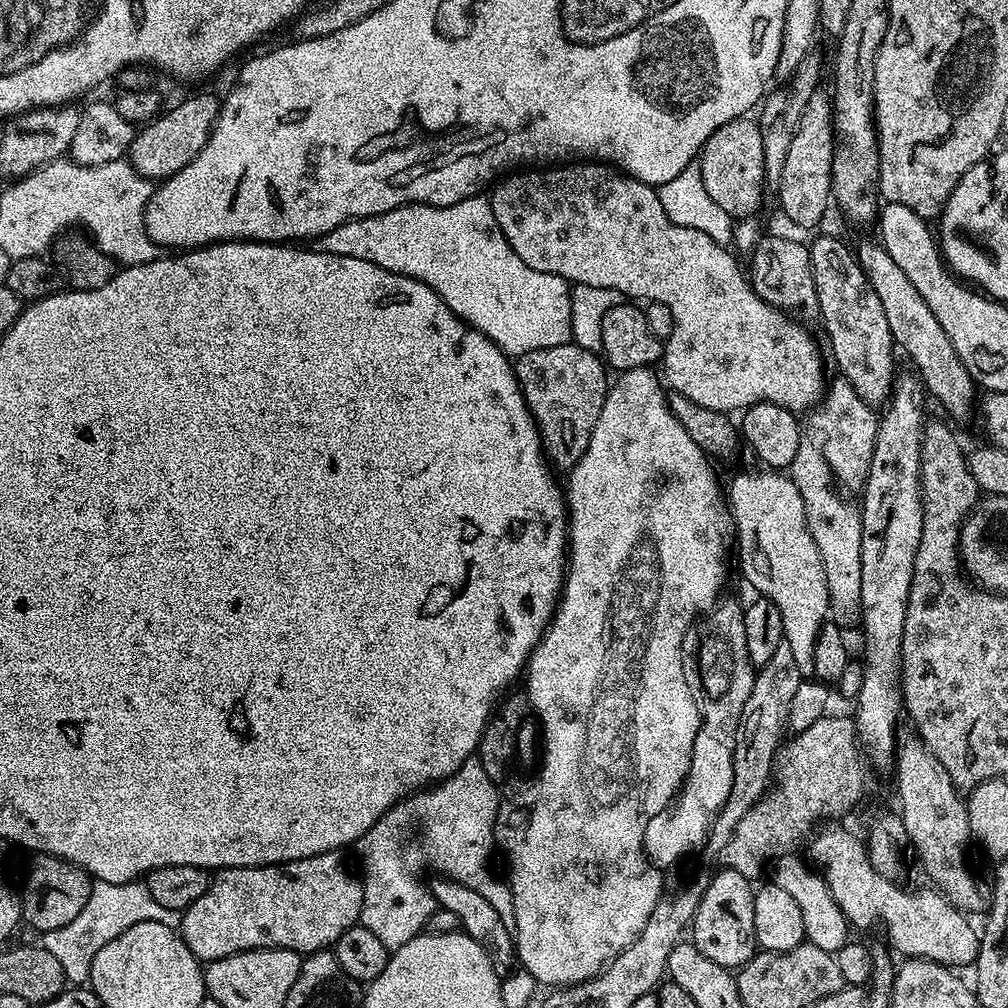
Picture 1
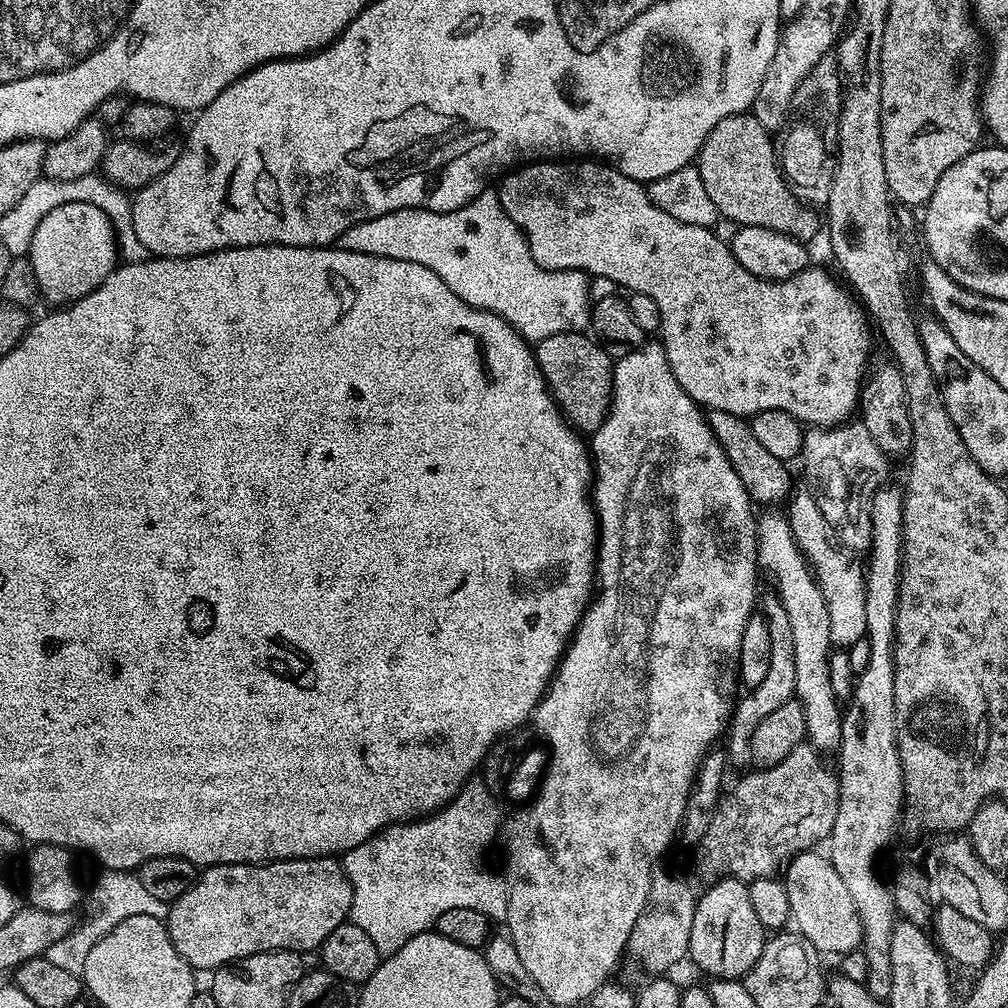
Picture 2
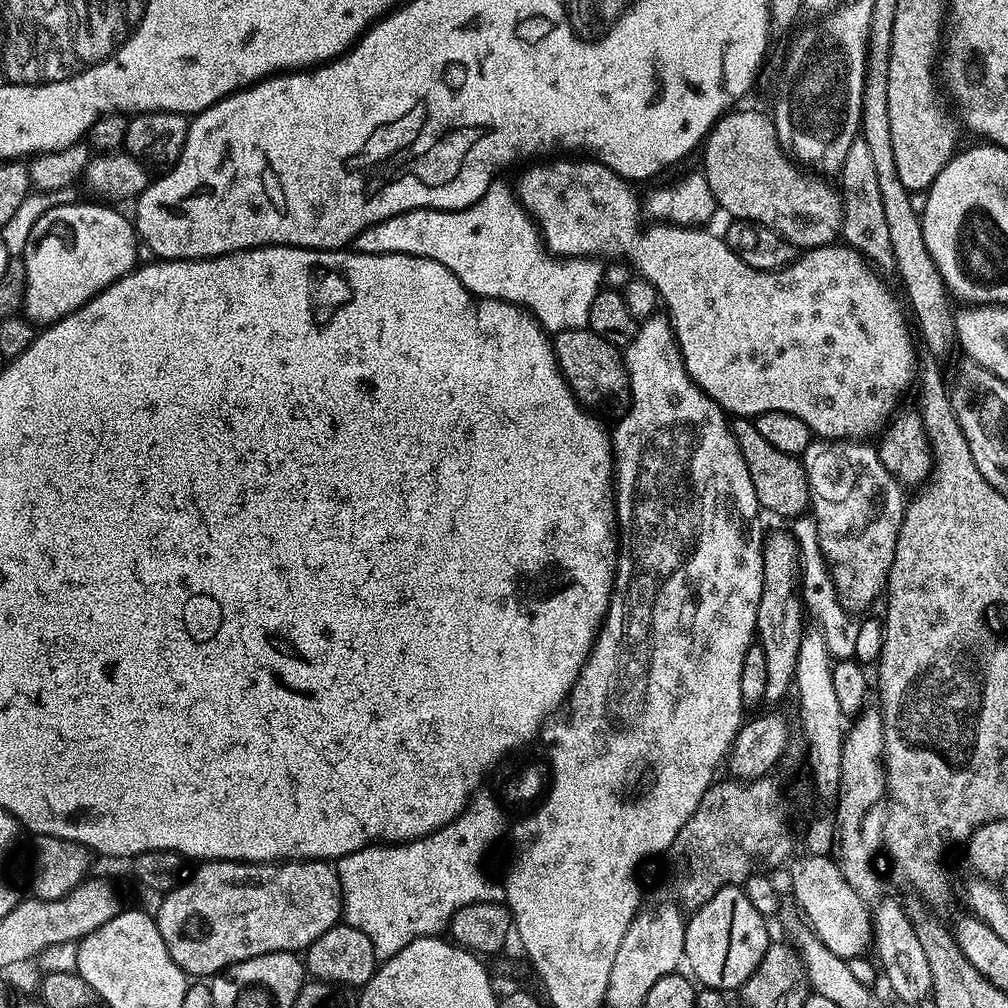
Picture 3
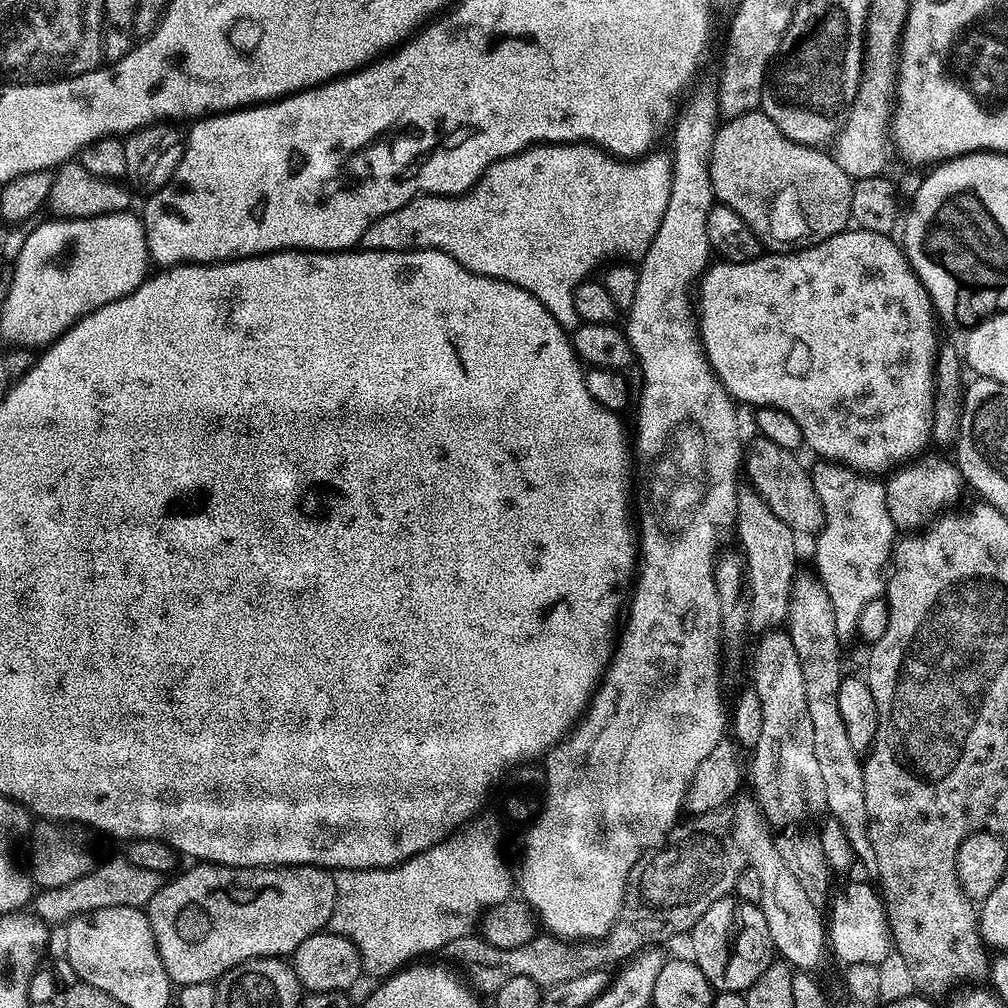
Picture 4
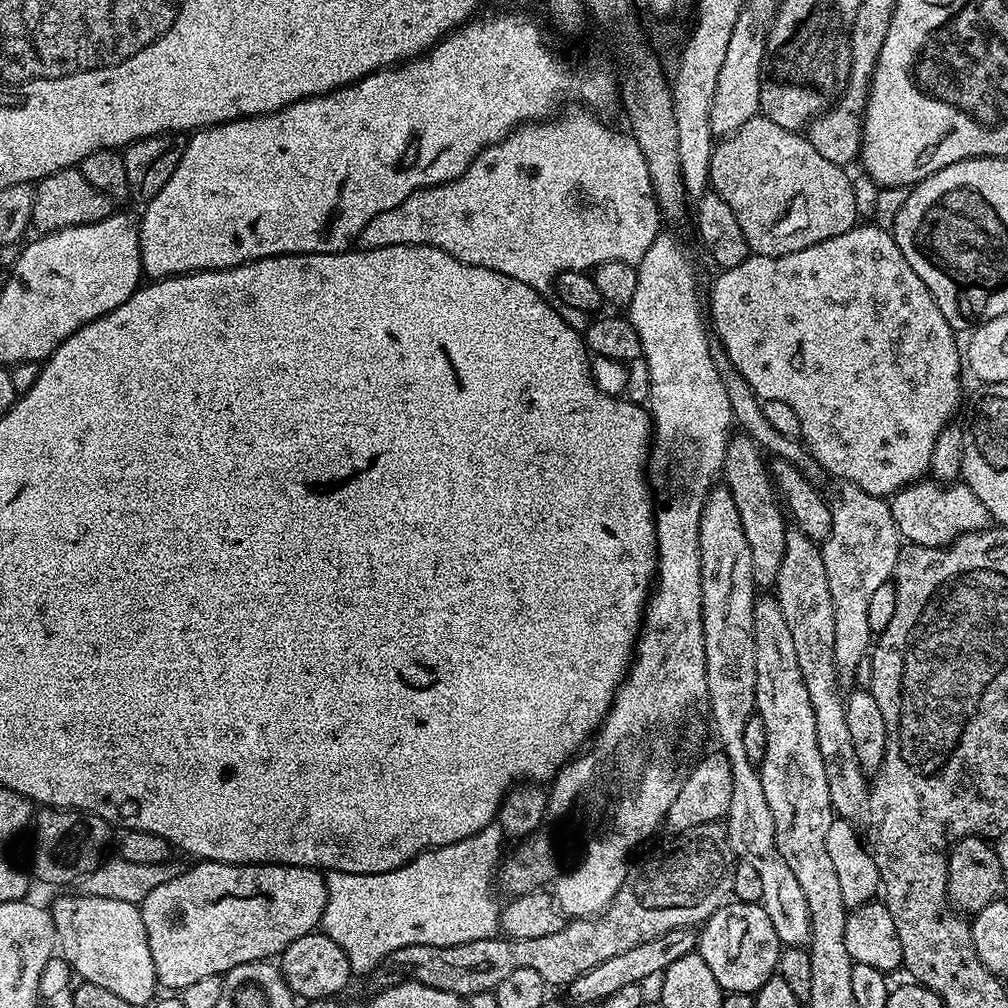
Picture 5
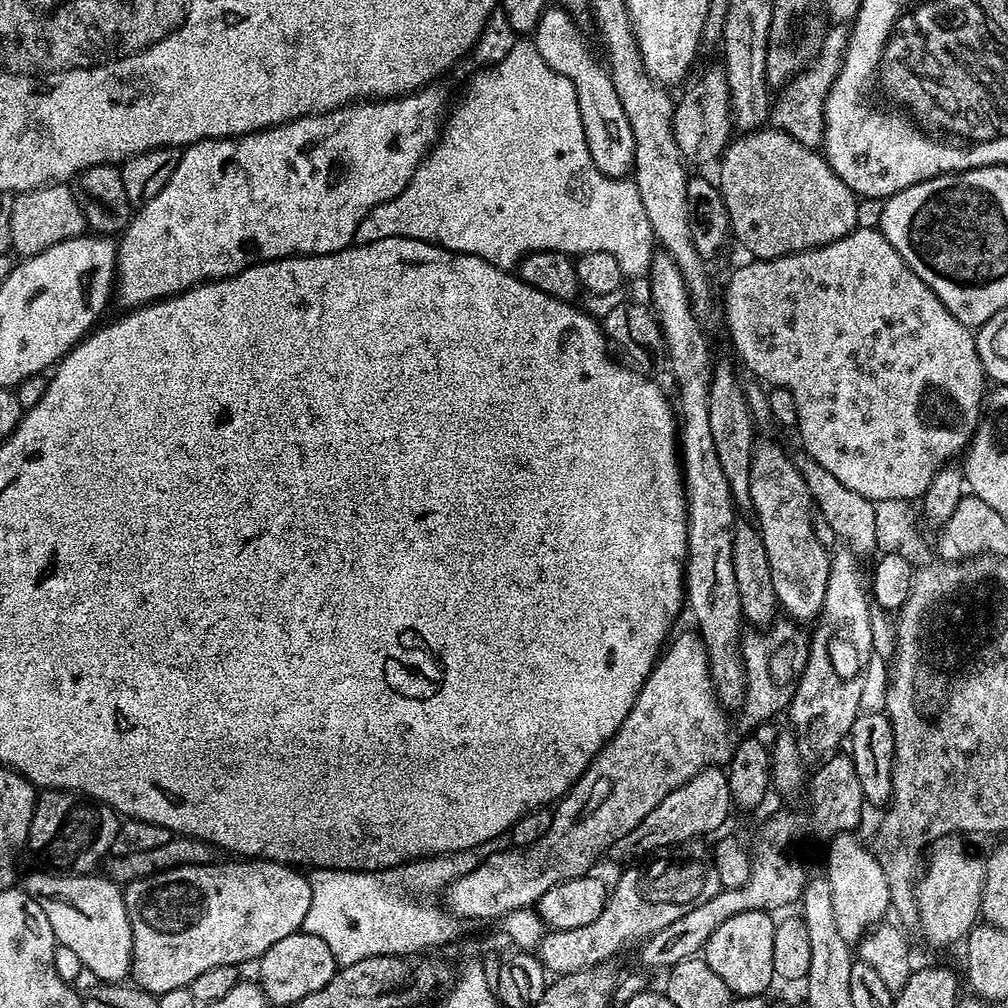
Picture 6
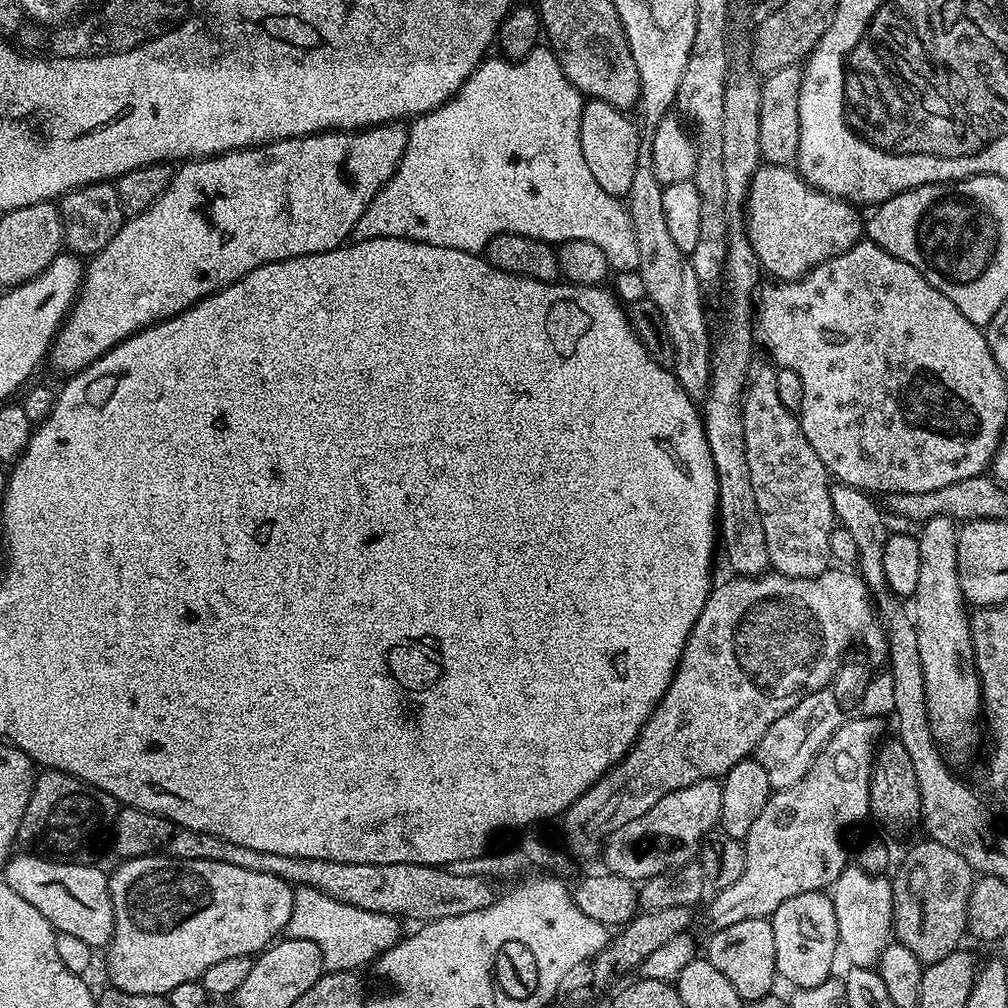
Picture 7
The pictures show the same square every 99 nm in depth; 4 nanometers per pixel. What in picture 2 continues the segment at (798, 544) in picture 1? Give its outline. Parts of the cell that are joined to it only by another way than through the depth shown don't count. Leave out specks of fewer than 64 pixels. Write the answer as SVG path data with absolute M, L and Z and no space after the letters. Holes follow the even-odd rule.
M768 510L756 521L756 563L772 579L774 594L790 618L790 669L796 683L795 699L800 701L802 714L806 714L806 740L821 754L835 753L842 738L842 708L834 690L830 690L828 658L834 645L830 638L830 614L826 614L826 600L818 586L816 576L802 550L796 545L788 525L787 515Z

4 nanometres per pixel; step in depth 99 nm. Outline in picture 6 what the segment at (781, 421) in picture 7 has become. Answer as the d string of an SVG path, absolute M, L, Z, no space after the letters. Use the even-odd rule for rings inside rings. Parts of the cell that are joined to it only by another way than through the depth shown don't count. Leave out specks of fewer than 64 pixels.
M761 439L756 445L752 455L750 468L750 505L756 511L755 521L760 529L760 537L766 546L766 558L770 562L770 578L774 582L774 594L779 607L784 608L793 621L812 620L824 612L824 599L826 598L826 582L830 574L829 549L822 546L816 537L816 520L814 519L814 505L810 490L803 480L795 459L780 444L772 440Z

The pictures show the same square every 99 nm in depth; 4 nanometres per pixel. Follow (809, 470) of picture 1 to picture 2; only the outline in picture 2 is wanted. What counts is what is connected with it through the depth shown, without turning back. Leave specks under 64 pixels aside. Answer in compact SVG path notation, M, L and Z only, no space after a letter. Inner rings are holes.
M797 487L787 501L786 515L788 525L796 539L796 545L812 567L822 598L826 600L826 614L830 614L830 638L837 649L847 650L854 642L865 639L866 630L866 586L864 585L865 569L852 564L853 557L832 535L822 510L818 510L815 495L807 487Z

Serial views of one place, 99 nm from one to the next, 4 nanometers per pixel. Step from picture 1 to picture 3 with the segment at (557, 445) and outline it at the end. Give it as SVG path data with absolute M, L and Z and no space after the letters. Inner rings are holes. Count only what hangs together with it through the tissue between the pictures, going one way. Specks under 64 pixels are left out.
M591 328L578 330L562 330L555 333L552 349L560 367L560 373L566 378L570 390L577 400L585 405L593 406L607 396L616 396L620 391L628 388L628 372L624 369L624 358L621 349L615 344L606 342Z

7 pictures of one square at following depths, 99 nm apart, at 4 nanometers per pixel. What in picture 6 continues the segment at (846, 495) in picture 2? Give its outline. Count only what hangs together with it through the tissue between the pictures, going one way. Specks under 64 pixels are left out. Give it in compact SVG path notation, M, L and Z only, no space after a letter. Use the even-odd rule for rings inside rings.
M849 550L843 552L837 551L831 557L832 565L830 566L830 574L826 582L826 598L824 599L824 626L820 630L820 637L813 639L810 644L808 654L808 665L804 668L792 694L792 702L786 709L786 716L792 719L794 735L802 749L803 755L827 757L829 754L835 753L840 743L845 743L848 731L851 730L856 717L860 715L861 709L859 704L860 683L859 679L844 680L844 676L840 673L838 665L832 661L832 652L828 649L828 640L832 640L837 636L840 640L845 640L848 644L865 644L871 645L871 616L873 609L870 607L870 592L866 587L866 568L862 565L861 557Z

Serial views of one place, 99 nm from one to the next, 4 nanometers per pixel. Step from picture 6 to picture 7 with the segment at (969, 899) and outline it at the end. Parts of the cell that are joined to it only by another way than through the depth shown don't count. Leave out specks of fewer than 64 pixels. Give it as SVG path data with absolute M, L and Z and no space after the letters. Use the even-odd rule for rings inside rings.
M921 839L921 844L916 844L904 856L904 861L900 864L900 869L896 872L896 877L891 877L893 904L892 904L892 923L891 927L894 929L894 936L899 943L906 946L906 950L910 950L920 960L921 965L927 966L938 962L942 958L946 958L946 954L957 951L961 947L960 939L965 939L966 923L968 921L968 895L972 889L972 881L974 879L974 870L971 866L966 864L965 859L956 854L949 847L939 845L938 842L930 839Z

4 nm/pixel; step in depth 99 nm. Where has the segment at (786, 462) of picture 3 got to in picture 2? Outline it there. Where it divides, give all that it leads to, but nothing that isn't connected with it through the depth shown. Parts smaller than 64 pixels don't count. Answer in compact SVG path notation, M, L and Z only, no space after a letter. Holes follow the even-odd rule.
M711 410L707 413L708 425L726 458L730 458L730 466L734 466L734 474L742 478L742 486L746 486L749 497L757 505L776 506L776 503L787 501L793 491L792 476L788 473L789 465L783 460L774 458L758 443L758 438L754 438L754 430L751 423L745 417L726 414L726 410Z

